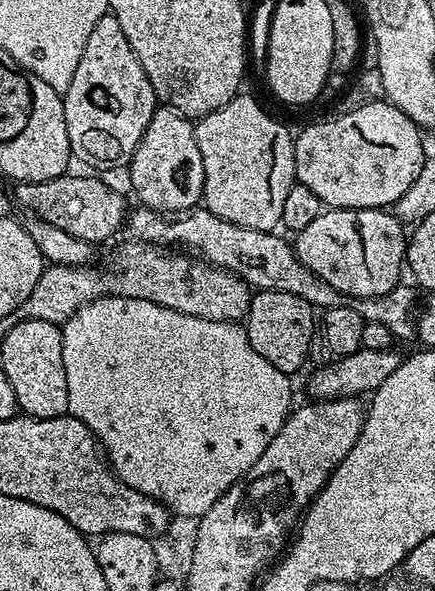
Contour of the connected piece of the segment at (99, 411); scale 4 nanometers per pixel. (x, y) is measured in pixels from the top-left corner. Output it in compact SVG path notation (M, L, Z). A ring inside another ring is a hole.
M98 298L87 302L68 320L62 323L63 359L65 360L65 376L69 380L69 404L67 413L72 418L81 420L93 432L115 475L129 488L157 500L172 515L179 518L198 520L203 517L213 504L226 492L233 483L241 480L253 464L257 464L261 452L269 448L273 436L281 432L288 414L293 409L291 402L292 379L285 372L273 368L261 352L249 344L246 329L239 322L218 322L217 320L201 320L201 316L185 316L185 312L173 312L173 308L165 308L161 304L153 304L149 300L136 298Z

